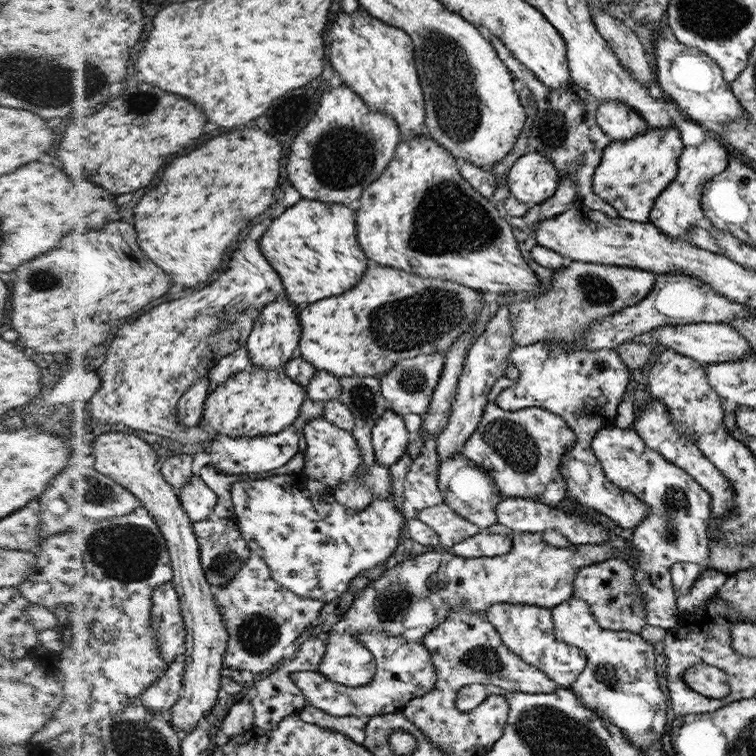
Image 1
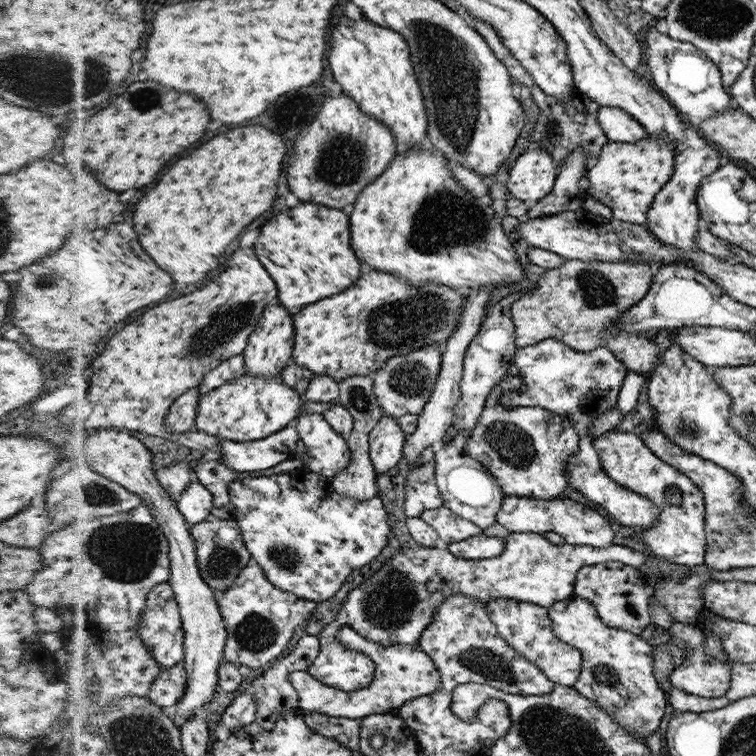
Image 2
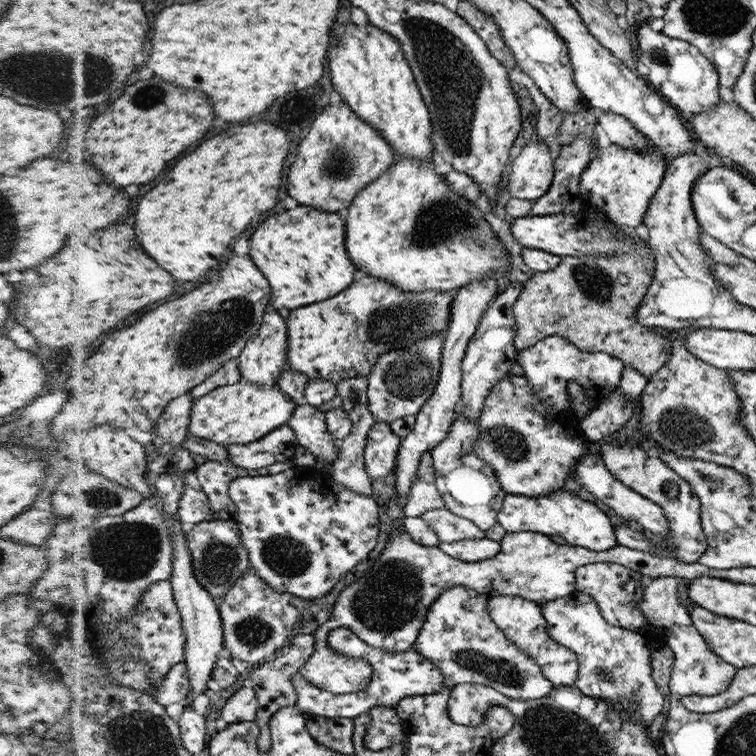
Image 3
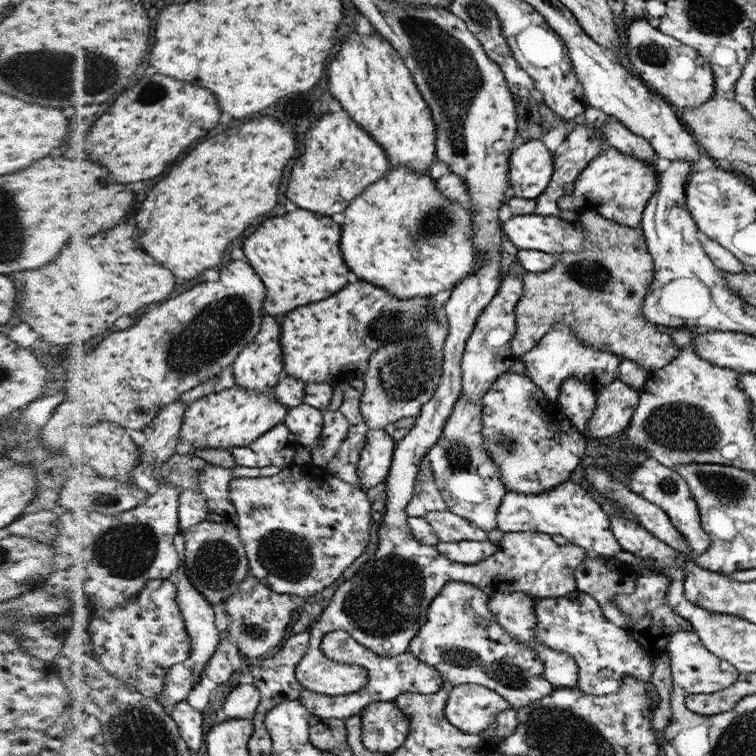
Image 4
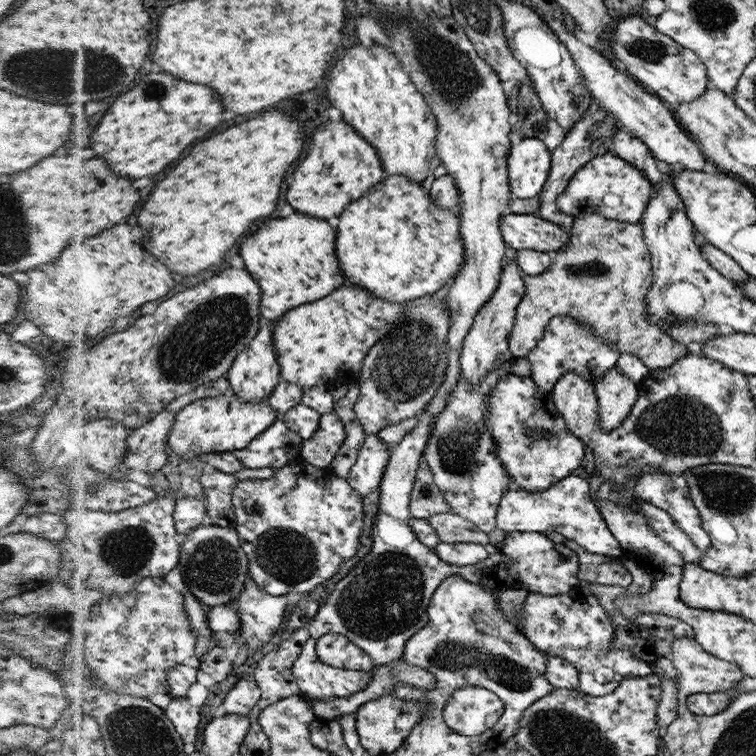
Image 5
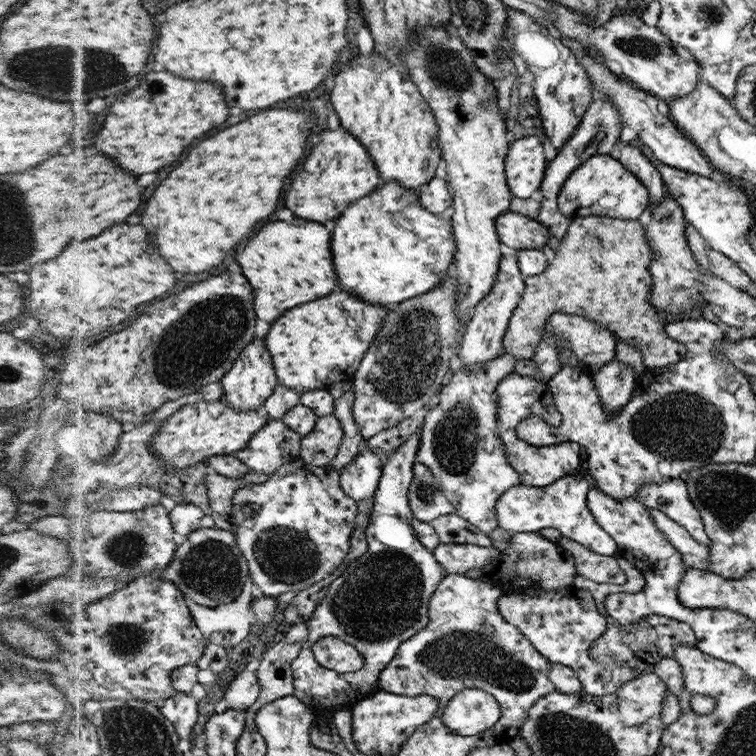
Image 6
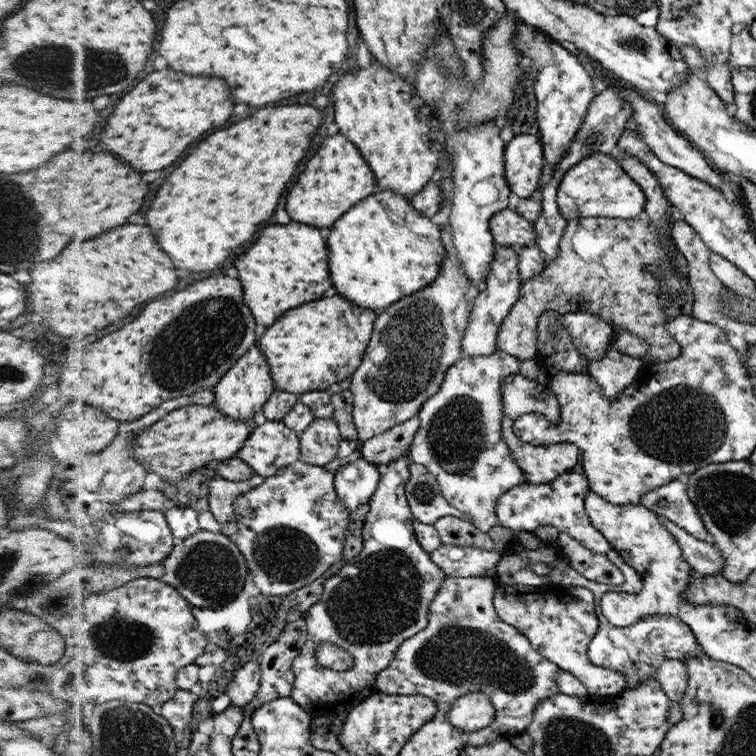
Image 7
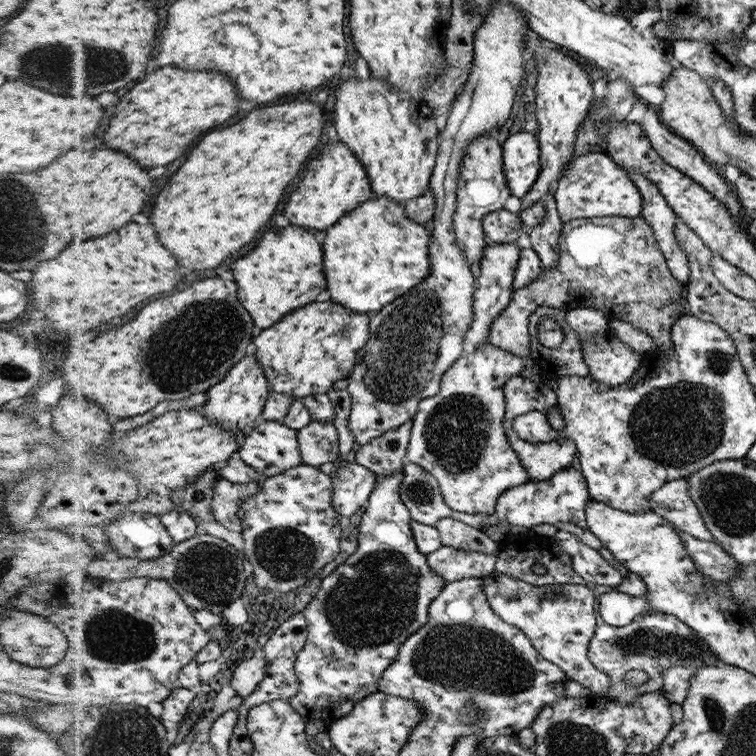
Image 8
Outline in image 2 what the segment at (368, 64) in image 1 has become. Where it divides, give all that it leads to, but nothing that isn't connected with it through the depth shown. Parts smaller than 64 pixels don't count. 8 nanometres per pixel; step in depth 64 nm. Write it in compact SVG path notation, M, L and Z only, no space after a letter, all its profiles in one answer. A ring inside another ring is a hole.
M342 16L330 34L330 66L335 81L354 98L366 114L384 122L397 138L397 153L429 146L429 116L424 92L417 79L409 42L390 27L378 26L363 16L357 20Z

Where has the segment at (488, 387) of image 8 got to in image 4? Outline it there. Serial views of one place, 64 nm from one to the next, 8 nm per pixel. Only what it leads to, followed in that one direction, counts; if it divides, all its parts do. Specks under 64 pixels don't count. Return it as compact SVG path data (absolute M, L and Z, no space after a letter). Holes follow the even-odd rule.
M464 392L457 400L453 413L446 420L442 438L425 455L432 463L437 486L444 496L448 509L462 518L470 519L482 530L497 527L497 510L508 488L502 479L501 467L494 462L484 436L483 404L466 398Z

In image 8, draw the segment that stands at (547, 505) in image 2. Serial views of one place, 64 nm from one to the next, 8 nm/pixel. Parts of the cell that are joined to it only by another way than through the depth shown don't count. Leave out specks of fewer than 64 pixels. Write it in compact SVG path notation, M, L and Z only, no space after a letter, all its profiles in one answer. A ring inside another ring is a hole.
M568 466L558 471L548 480L540 482L526 481L520 486L513 486L514 490L506 490L502 498L498 497L495 516L507 526L523 527L526 531L538 524L554 524L559 530L566 530L578 536L584 544L598 550L602 548L602 541L594 535L586 524L586 502L590 501L589 487L578 466Z

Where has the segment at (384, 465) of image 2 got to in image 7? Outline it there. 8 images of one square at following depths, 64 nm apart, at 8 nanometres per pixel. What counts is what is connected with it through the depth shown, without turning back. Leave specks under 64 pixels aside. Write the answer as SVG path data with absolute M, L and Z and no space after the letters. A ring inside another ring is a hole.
M364 457L338 467L335 474L337 493L350 512L370 500L380 478L378 467Z

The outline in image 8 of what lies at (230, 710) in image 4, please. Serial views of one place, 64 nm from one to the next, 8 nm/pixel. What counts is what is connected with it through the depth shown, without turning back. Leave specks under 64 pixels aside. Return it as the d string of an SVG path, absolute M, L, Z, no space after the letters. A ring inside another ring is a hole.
M264 650L256 654L251 659L244 661L234 671L234 677L230 682L236 691L236 698L246 702L252 694L257 693L260 683L267 676L268 660L264 654Z

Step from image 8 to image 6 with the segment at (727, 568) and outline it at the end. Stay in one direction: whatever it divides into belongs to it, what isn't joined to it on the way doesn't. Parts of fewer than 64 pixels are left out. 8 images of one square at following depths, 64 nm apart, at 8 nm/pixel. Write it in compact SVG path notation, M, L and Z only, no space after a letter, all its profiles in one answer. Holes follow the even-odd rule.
M649 508L650 515L655 520L657 526L669 538L670 542L681 551L684 562L690 568L710 571L709 558L711 556L710 545L704 544L693 538L681 524L674 522L665 511Z

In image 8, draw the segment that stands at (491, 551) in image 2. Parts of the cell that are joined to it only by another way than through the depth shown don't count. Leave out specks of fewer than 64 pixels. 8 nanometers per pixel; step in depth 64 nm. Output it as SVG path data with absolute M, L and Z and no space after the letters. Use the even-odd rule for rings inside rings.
M442 545L428 555L429 566L449 584L466 578L488 577L495 572L496 554Z

